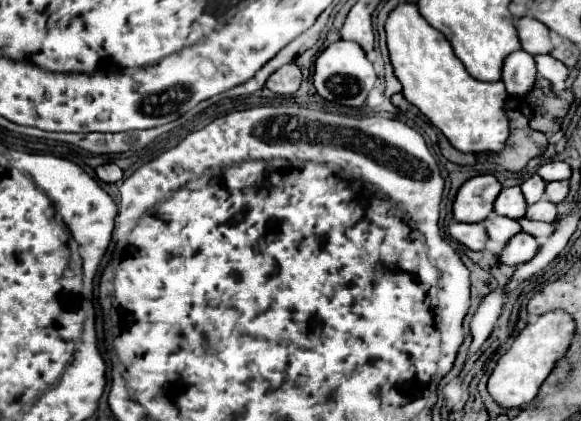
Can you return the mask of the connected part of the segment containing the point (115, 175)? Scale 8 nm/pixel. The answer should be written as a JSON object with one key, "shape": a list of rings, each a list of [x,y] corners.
{"shape":[[[106,163],[106,165],[100,165],[96,167],[96,175],[100,181],[104,183],[116,183],[122,179],[122,169],[116,165],[116,163]]]}

